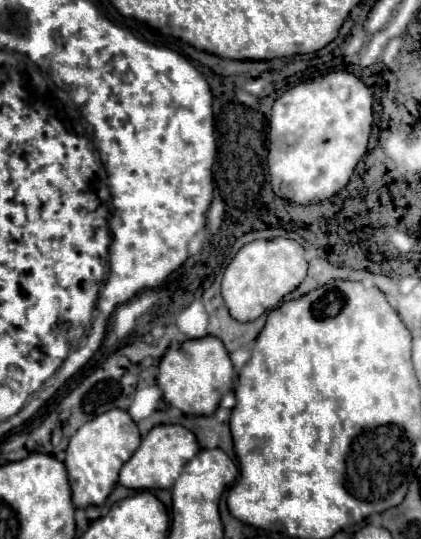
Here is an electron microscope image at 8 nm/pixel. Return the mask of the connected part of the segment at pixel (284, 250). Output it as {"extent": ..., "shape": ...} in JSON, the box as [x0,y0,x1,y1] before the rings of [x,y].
{"extent":[222,238,308,322],"shape":[[[290,238],[254,240],[244,244],[228,264],[222,278],[222,298],[230,310],[230,316],[238,322],[250,322],[264,312],[274,310],[286,294],[296,290],[306,278],[308,262],[304,248]]]}

